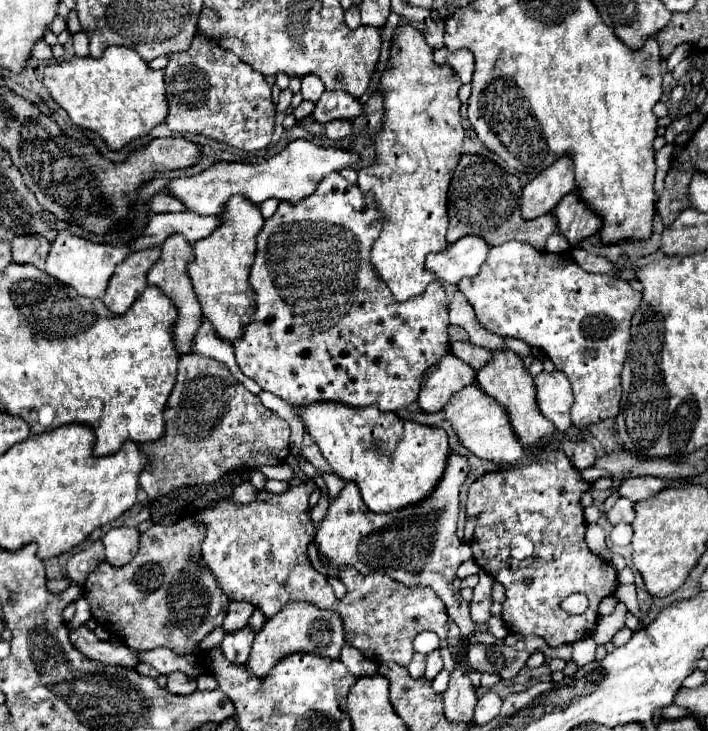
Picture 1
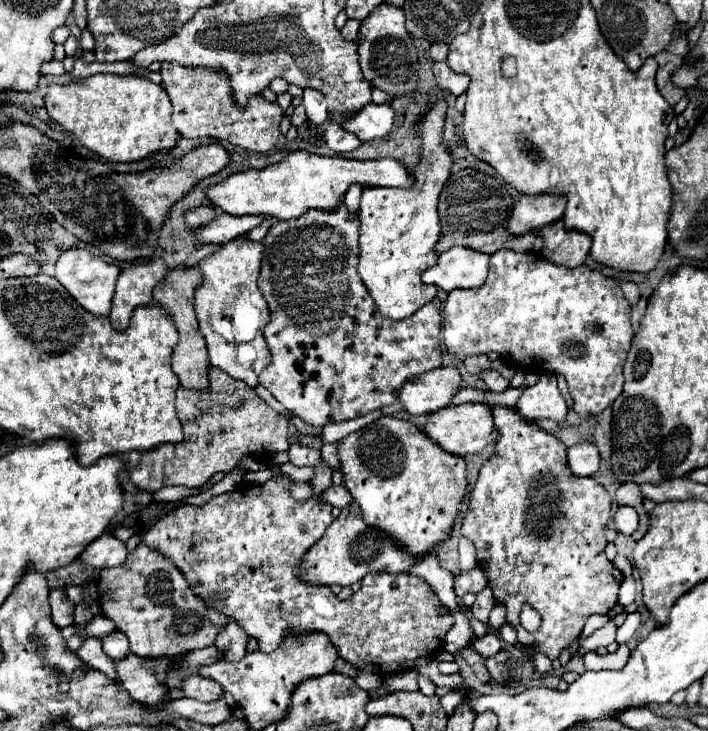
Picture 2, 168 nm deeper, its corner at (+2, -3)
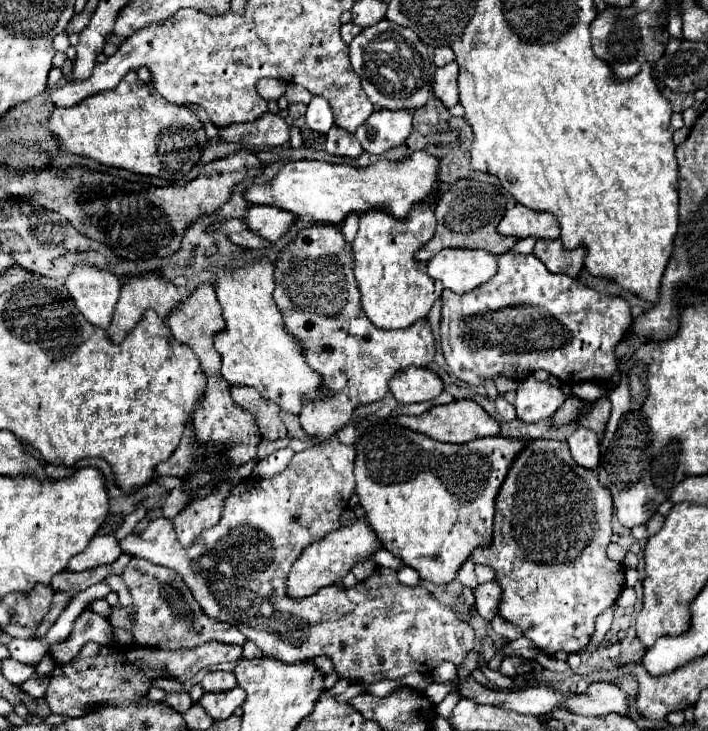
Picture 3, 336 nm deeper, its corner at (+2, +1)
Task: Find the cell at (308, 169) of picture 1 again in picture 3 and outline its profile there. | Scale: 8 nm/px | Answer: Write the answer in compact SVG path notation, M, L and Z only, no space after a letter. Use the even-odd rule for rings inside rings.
M415 151L401 161L381 159L365 169L315 159L289 161L269 183L247 187L243 197L253 205L271 205L317 223L341 223L349 211L363 213L375 207L389 209L395 217L405 217L431 191L439 195L437 159L425 151Z

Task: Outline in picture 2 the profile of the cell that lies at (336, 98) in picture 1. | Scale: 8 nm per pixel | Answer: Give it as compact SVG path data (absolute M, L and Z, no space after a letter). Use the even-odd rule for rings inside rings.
M369 103L357 115L345 121L345 131L353 133L361 141L383 139L391 133L395 121L395 111L391 105Z

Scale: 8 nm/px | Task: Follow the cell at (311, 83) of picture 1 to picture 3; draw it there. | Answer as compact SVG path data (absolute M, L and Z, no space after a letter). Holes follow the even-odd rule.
M315 95L311 99L311 103L307 105L305 121L307 121L309 129L313 129L317 133L327 133L333 127L333 111L321 95Z

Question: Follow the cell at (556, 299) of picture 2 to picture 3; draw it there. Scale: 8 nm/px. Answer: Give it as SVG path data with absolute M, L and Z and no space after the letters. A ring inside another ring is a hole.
M521 253L497 255L497 275L493 279L489 279L487 283L475 287L473 291L463 293L463 295L457 295L457 293L445 289L443 295L441 295L441 301L443 301L443 311L441 311L441 349L445 353L445 359L447 359L453 375L457 379L463 379L463 381L471 383L471 385L479 385L479 383L483 383L483 379L495 379L497 375L505 375L505 377L517 381L517 375L519 377L527 377L537 369L549 371L559 381L565 381L565 377L567 377L569 383L587 383L587 381L605 383L605 381L611 381L611 377L619 371L619 359L615 355L615 347L623 339L623 335L627 335L631 331L631 325L633 325L631 307L623 297L603 295L603 293L595 291L593 287L585 285L583 281L579 281L577 277L569 277L565 273L551 273L551 271L545 269L545 265L535 255L521 255Z

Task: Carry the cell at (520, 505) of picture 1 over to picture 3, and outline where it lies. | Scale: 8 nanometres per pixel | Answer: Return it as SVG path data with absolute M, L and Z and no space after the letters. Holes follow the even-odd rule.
M529 439L529 441L525 441L525 447L513 459L513 463L511 463L511 467L507 471L507 477L505 477L505 481L503 481L503 485L501 485L501 489L499 489L499 493L495 497L493 539L491 539L489 547L477 547L473 551L473 561L489 565L495 571L495 581L503 589L503 597L501 597L501 603L499 603L499 615L505 617L509 623L521 627L523 635L527 639L531 639L537 645L537 649L545 651L547 655L553 655L557 651L565 651L565 653L581 651L589 643L589 639L591 639L591 635L595 631L597 615L603 609L611 607L617 601L623 587L625 587L625 569L623 569L623 565L617 563L617 561L607 559L607 555L605 555L607 545L611 543L611 513L613 513L613 501L611 501L609 489L605 489L605 485L599 483L595 471L579 467L577 463L573 463L573 457L569 455L567 443L557 441L557 439Z

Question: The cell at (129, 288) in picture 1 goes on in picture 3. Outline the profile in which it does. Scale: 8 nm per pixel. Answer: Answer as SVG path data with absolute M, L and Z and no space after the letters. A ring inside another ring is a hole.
M147 271L141 277L129 277L127 283L123 283L123 287L121 287L121 297L119 297L119 301L115 305L115 313L113 313L113 319L111 319L111 327L107 329L111 341L113 343L119 343L123 339L123 335L129 333L137 325L137 321L141 319L141 315L147 309L153 309L159 317L165 319L165 315L177 305L179 299L181 299L179 289L171 281L167 281L161 275L161 271ZM117 325L119 325L119 331L117 331Z

